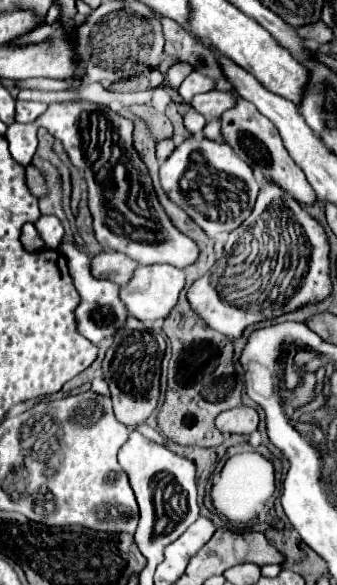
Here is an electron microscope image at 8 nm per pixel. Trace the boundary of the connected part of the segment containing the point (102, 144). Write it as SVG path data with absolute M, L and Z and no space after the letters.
M72 100L50 104L44 112L44 128L48 128L54 138L62 140L72 164L84 172L88 204L94 216L94 232L104 248L124 252L138 264L166 262L176 268L186 268L198 260L198 244L172 224L154 194L146 164L134 150L134 122L130 118L124 118L104 104Z

